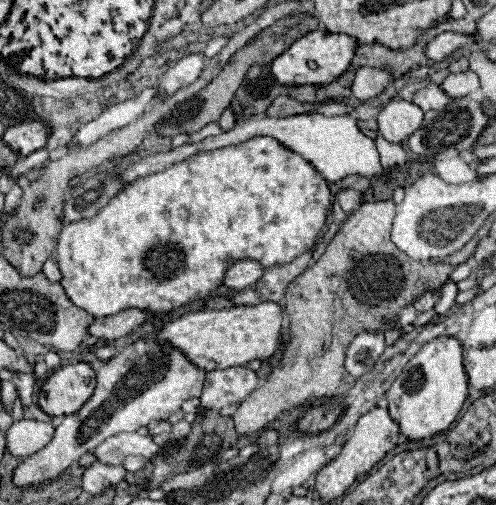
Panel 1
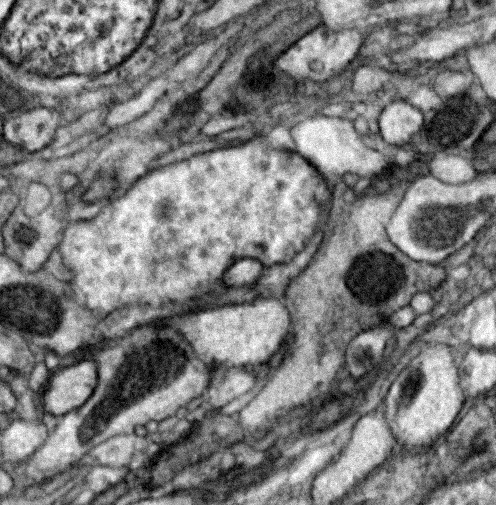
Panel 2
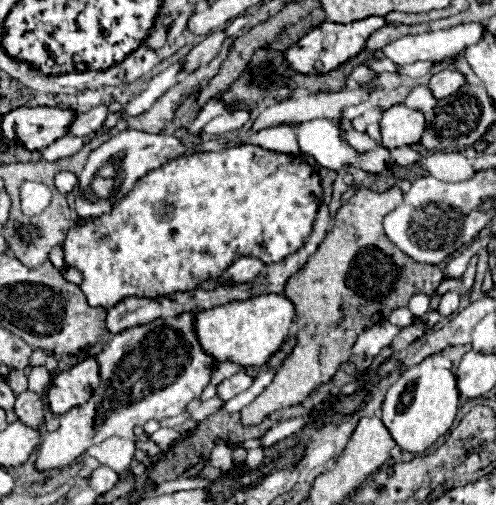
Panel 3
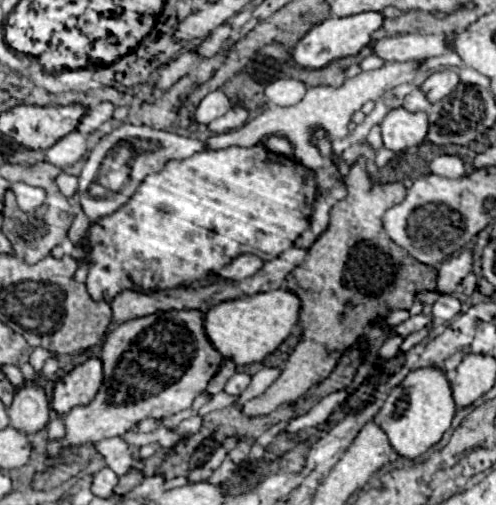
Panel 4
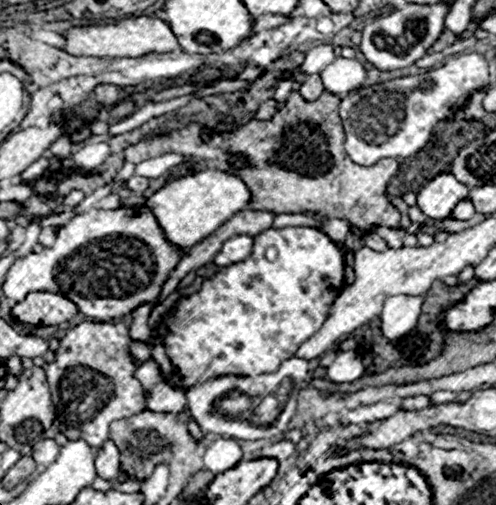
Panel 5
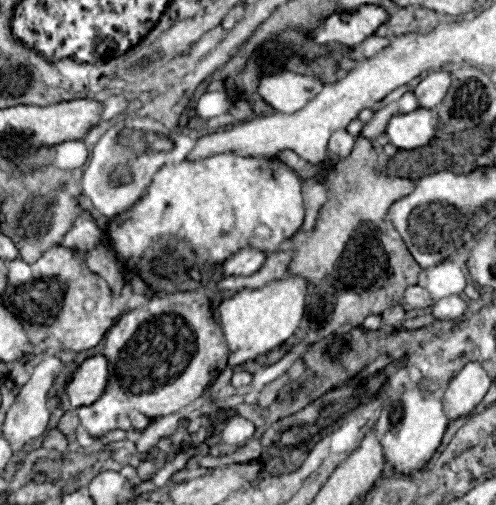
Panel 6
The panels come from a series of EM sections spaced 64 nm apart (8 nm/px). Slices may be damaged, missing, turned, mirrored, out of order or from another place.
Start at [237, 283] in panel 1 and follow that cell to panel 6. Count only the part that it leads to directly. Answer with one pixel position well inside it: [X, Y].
[247, 261]

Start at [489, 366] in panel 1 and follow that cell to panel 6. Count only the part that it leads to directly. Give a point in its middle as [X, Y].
[469, 388]

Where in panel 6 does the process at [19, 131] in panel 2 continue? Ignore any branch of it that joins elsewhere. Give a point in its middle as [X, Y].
[66, 121]

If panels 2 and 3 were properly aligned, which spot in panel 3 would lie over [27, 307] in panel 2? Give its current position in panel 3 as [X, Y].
[27, 307]

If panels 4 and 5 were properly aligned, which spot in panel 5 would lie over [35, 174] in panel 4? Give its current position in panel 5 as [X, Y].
[186, 471]

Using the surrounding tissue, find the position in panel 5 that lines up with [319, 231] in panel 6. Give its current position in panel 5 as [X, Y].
[306, 208]

